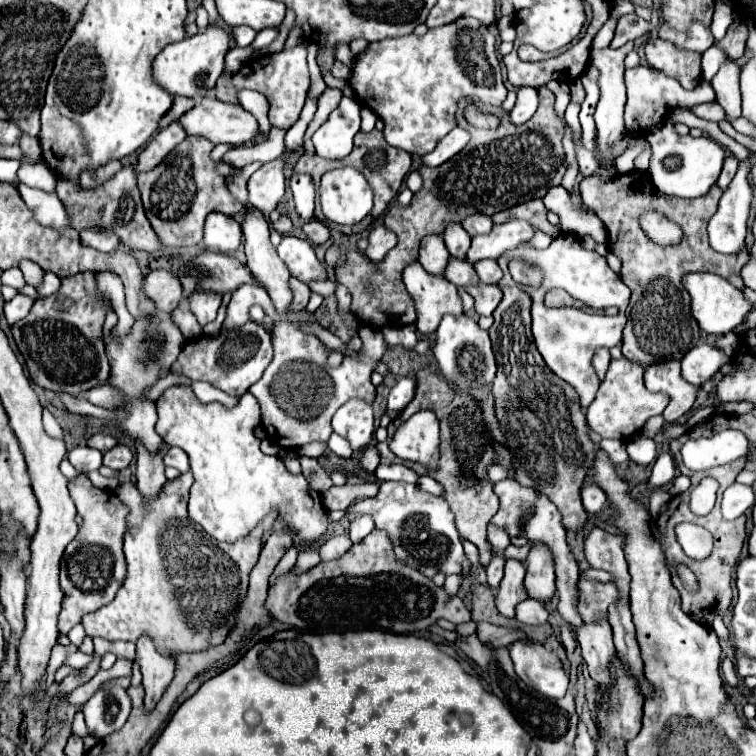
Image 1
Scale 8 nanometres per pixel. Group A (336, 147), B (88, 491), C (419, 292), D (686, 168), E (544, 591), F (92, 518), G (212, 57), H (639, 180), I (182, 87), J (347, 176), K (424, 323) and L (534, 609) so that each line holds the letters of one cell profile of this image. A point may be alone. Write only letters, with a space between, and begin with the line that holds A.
A
B F
C K
D
E
G I
H
J
L

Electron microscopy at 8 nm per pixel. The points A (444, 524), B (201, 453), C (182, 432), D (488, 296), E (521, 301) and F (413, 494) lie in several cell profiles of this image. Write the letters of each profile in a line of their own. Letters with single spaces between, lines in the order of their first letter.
A F
B C
D
E

